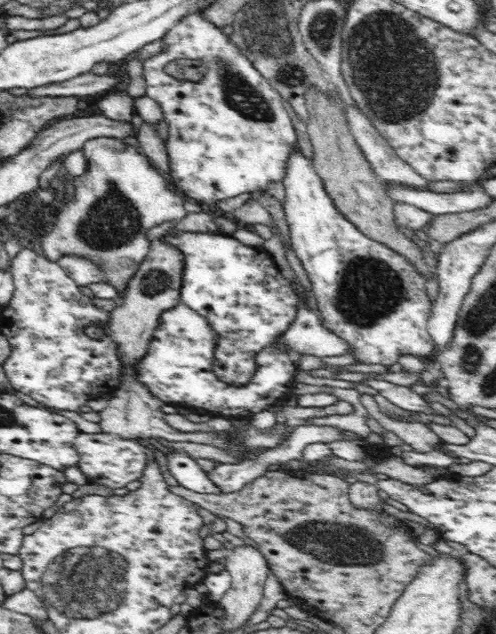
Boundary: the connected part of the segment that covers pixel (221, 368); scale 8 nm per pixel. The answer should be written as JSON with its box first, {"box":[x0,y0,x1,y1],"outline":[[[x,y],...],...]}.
{"box":[161,232,302,386],"outline":[[[182,232],[178,237],[165,235],[161,241],[175,245],[183,254],[183,278],[180,303],[201,312],[209,326],[216,332],[213,372],[219,380],[233,386],[247,384],[255,370],[255,355],[265,346],[275,342],[278,336],[287,332],[295,316],[302,296],[291,287],[291,282],[281,275],[273,257],[267,251],[247,246],[231,235],[221,233]]]}

